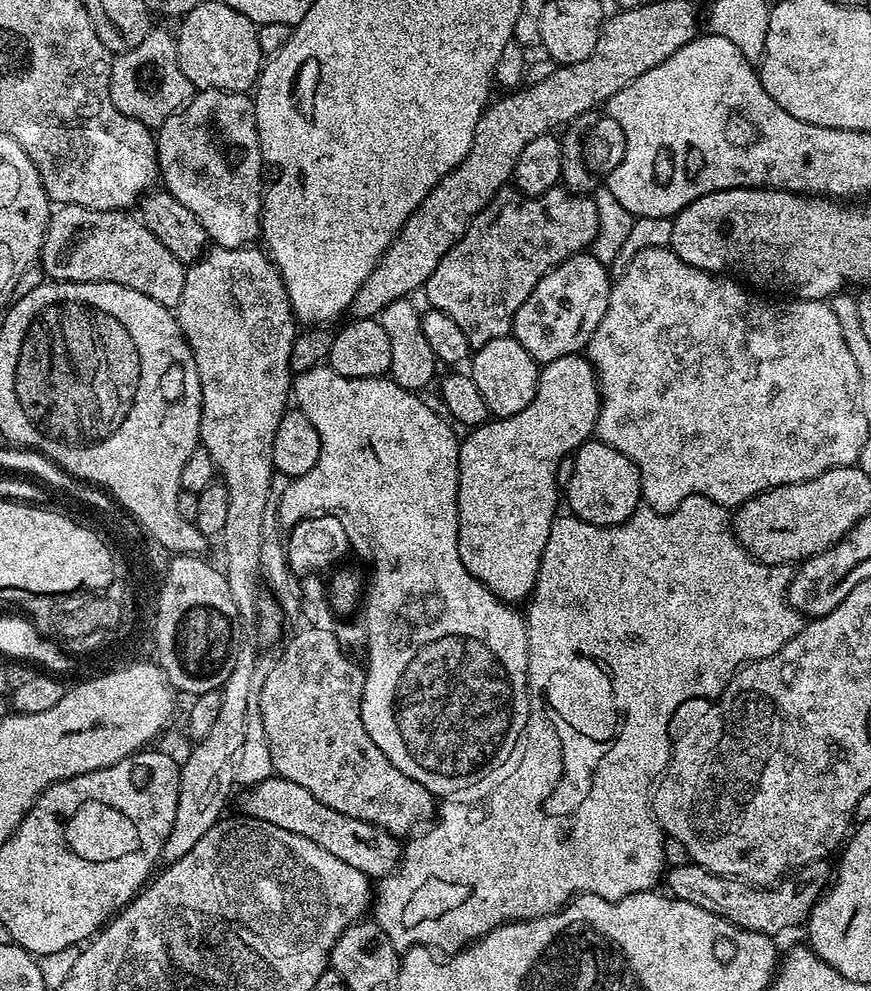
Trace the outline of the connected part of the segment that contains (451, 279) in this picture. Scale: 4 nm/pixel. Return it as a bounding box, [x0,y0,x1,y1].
[422,186,598,349]

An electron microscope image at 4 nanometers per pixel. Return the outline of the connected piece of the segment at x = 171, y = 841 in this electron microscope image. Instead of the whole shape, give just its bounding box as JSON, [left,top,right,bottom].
[162,643,258,865]

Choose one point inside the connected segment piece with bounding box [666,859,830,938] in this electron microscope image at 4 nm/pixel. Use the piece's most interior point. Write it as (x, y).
(769, 910)

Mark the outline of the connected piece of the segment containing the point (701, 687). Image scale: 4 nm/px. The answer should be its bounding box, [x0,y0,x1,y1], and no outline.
[374,496,806,954]

